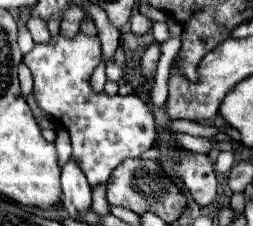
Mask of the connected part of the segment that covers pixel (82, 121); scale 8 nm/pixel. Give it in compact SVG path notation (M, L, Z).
M77 32L75 38L63 38L55 36L45 44L37 44L29 54L23 56L23 62L33 74L35 88L33 96L37 106L55 118L69 134L71 134L71 144L73 144L73 158L77 158L81 170L85 172L87 180L91 186L107 182L111 172L125 160L125 158L137 158L145 150L149 150L155 142L155 120L153 112L149 110L147 102L139 96L113 96L109 98L105 92L95 94L89 84L89 76L93 74L95 66L101 62L101 44L97 36L85 36Z

